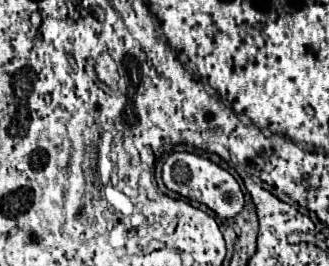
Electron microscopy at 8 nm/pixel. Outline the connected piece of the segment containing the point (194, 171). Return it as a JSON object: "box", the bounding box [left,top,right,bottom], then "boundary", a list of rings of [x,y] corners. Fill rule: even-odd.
{"box":[162,152,244,220],"boundary":[[[172,152],[168,156],[168,160],[164,162],[162,180],[164,180],[164,186],[168,190],[176,192],[178,196],[206,204],[220,220],[234,218],[244,208],[244,196],[242,196],[238,182],[234,180],[234,176],[204,156],[190,154],[190,152]]]}

